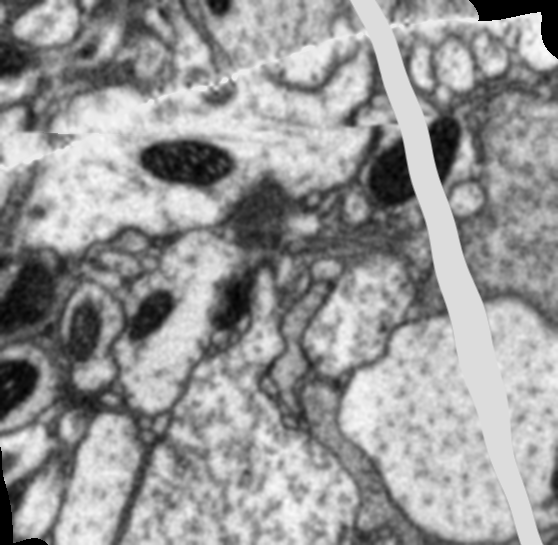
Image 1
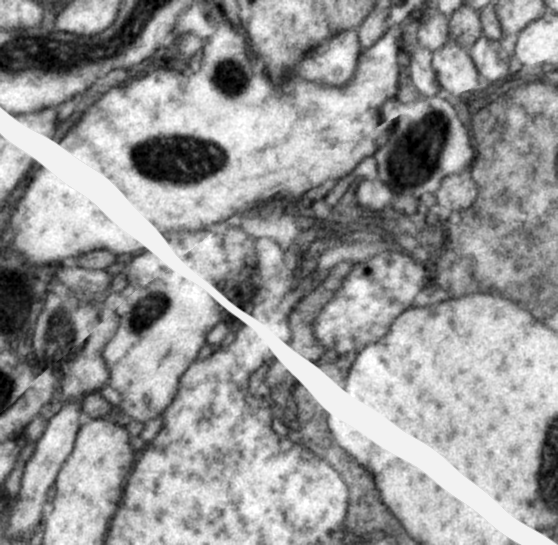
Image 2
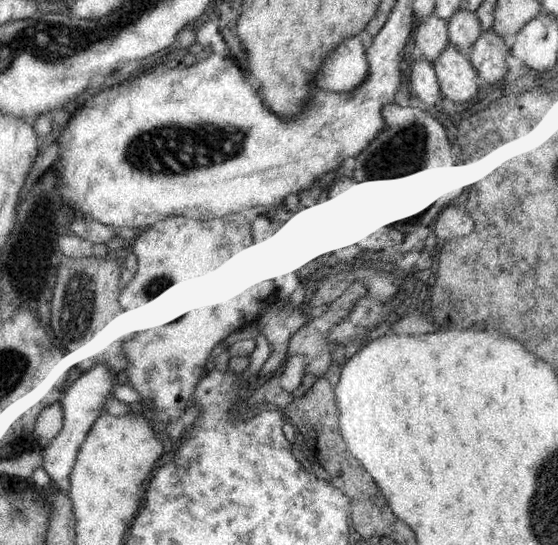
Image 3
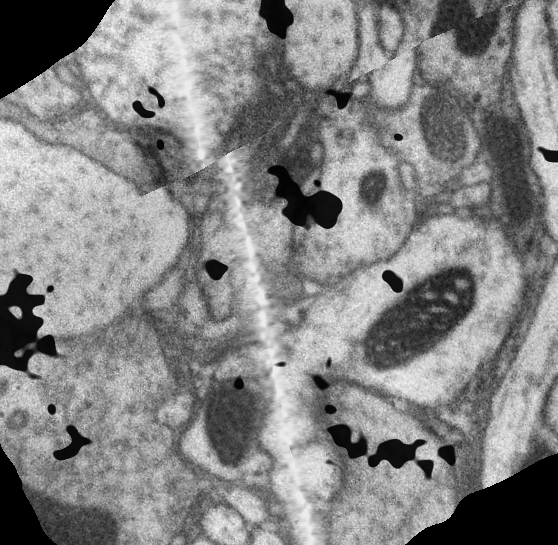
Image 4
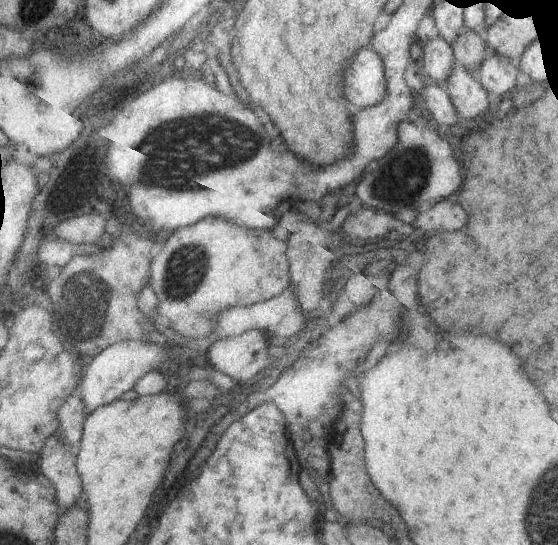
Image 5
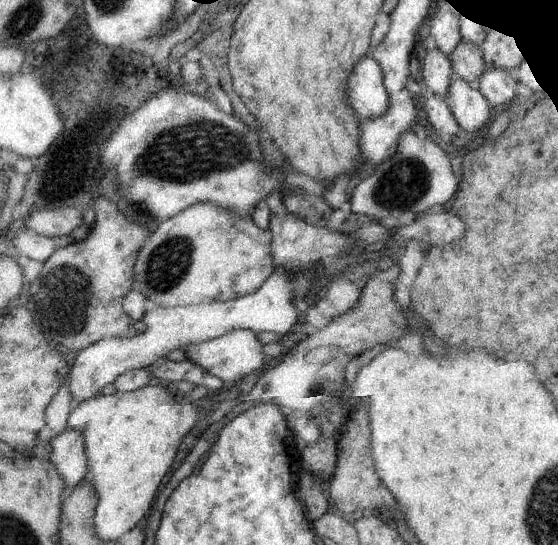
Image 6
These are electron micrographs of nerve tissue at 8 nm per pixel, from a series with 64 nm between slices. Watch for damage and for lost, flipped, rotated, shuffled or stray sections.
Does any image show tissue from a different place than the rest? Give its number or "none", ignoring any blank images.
none

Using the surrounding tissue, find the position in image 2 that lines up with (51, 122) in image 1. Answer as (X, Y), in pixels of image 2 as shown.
(82, 111)

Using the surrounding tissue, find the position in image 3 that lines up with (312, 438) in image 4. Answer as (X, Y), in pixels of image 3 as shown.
(343, 98)

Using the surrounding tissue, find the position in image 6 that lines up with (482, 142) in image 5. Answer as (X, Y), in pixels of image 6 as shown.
(479, 149)

